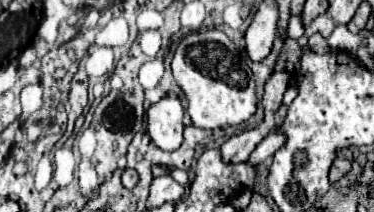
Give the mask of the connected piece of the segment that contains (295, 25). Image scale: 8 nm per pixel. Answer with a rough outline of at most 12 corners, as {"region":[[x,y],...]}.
{"region":[[291,16],[287,36],[301,38],[303,24],[301,16]]}

